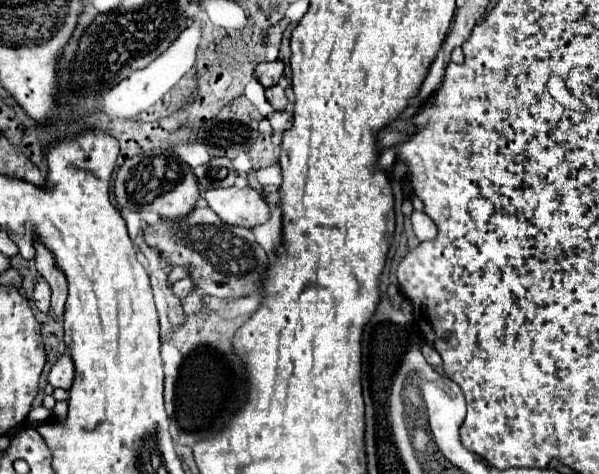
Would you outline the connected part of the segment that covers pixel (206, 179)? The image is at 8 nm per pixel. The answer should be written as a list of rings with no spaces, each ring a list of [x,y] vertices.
[[[212,158],[206,166],[194,168],[192,174],[196,176],[202,192],[232,186],[236,178],[236,170],[232,168],[232,162],[228,158]]]

